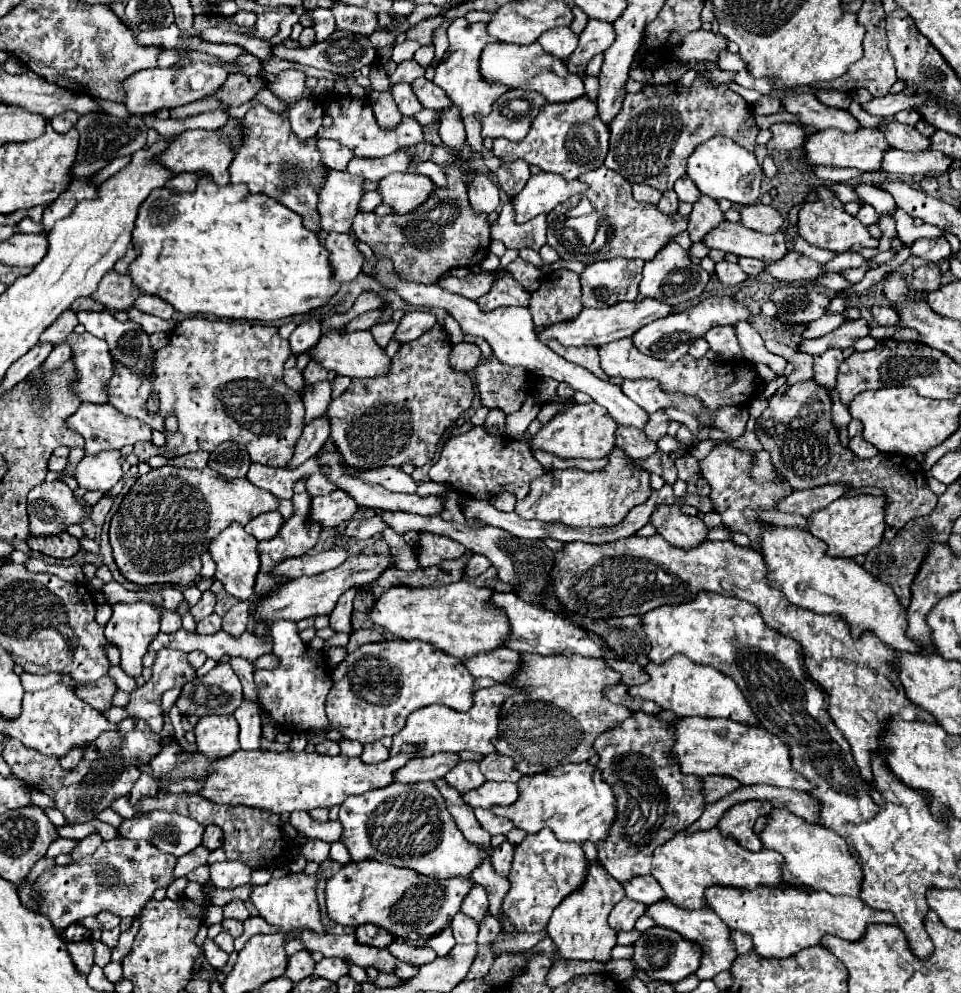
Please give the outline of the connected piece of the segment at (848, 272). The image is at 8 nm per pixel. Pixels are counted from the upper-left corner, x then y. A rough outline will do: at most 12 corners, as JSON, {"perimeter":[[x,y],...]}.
{"perimeter":[[869,263],[859,268],[844,269],[840,273],[855,284],[870,269]]}

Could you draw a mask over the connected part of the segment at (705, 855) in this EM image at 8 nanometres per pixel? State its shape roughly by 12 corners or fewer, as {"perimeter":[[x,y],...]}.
{"perimeter":[[719,827],[655,849],[669,901],[705,905],[709,885],[781,885],[781,855]]}

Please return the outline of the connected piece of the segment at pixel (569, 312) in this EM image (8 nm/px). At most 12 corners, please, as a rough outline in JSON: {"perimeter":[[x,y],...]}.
{"perimeter":[[569,269],[543,275],[531,293],[537,327],[575,317],[581,277]]}

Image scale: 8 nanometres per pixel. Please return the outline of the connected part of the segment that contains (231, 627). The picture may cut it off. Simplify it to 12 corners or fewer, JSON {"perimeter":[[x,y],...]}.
{"perimeter":[[249,603],[223,615],[221,629],[239,637],[249,623]]}

